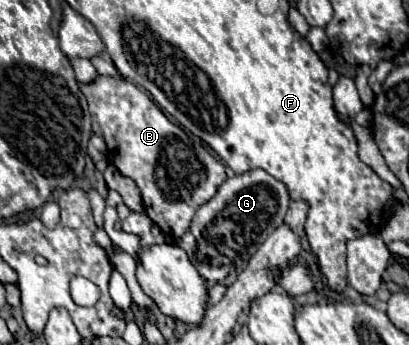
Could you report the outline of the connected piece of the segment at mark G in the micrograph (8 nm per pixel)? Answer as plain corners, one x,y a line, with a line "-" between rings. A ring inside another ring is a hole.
251,169
243,175
227,179
213,199
197,209
187,233
173,239
173,243
187,253
189,261
205,281
227,283
233,275
247,267
259,245
273,229
277,229
277,225
283,223
289,201
291,197
283,181
263,169

